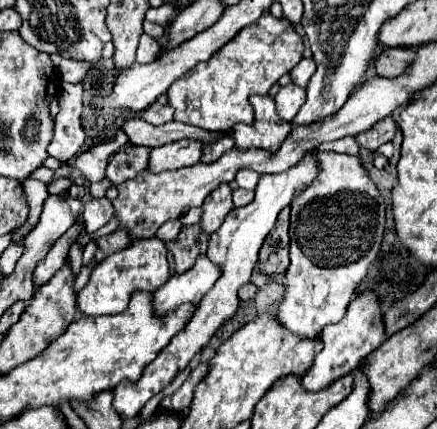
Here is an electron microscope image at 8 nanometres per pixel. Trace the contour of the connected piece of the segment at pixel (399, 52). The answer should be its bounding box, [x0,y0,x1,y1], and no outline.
[376,47,416,77]

